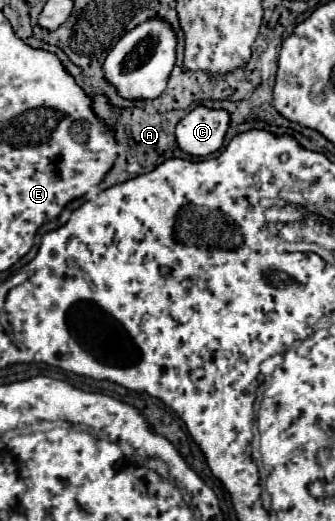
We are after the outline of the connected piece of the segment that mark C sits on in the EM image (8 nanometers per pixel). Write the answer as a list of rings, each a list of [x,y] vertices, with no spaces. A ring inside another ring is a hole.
[[[195,107],[177,125],[175,137],[181,151],[205,157],[221,149],[225,131],[229,127],[229,115],[223,109]]]

